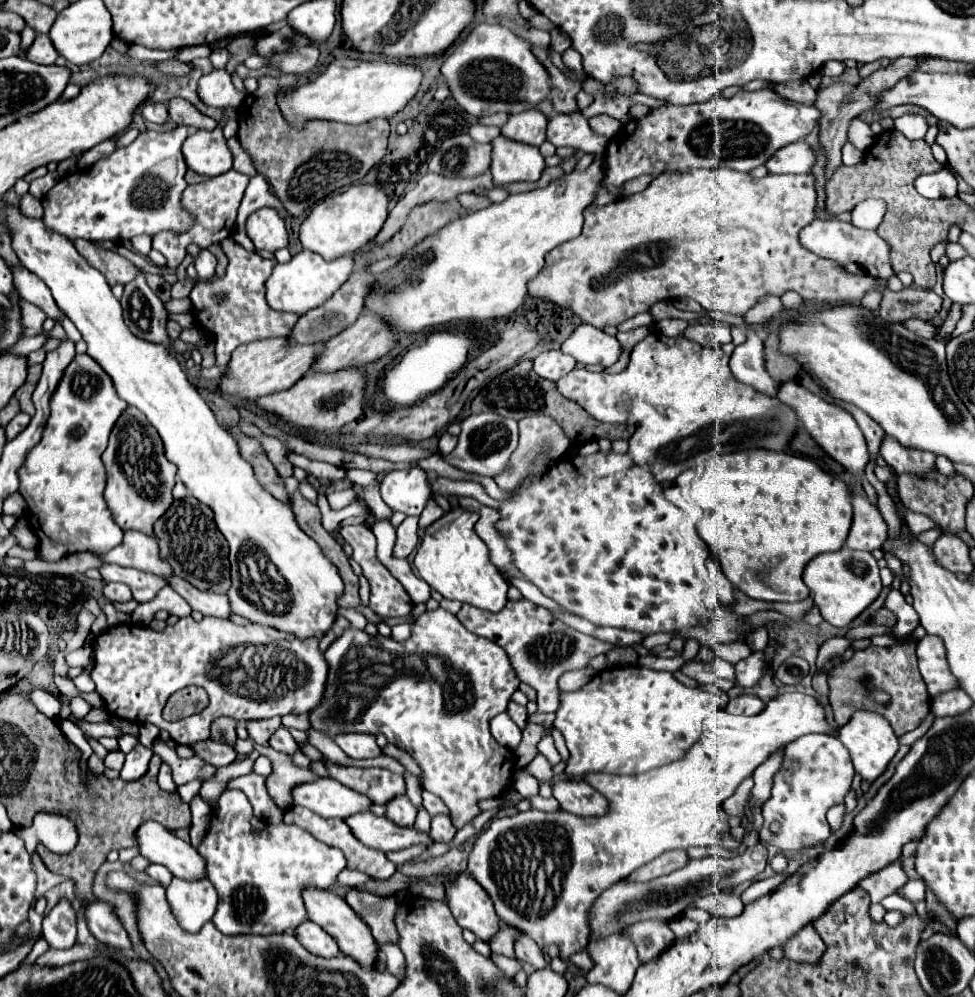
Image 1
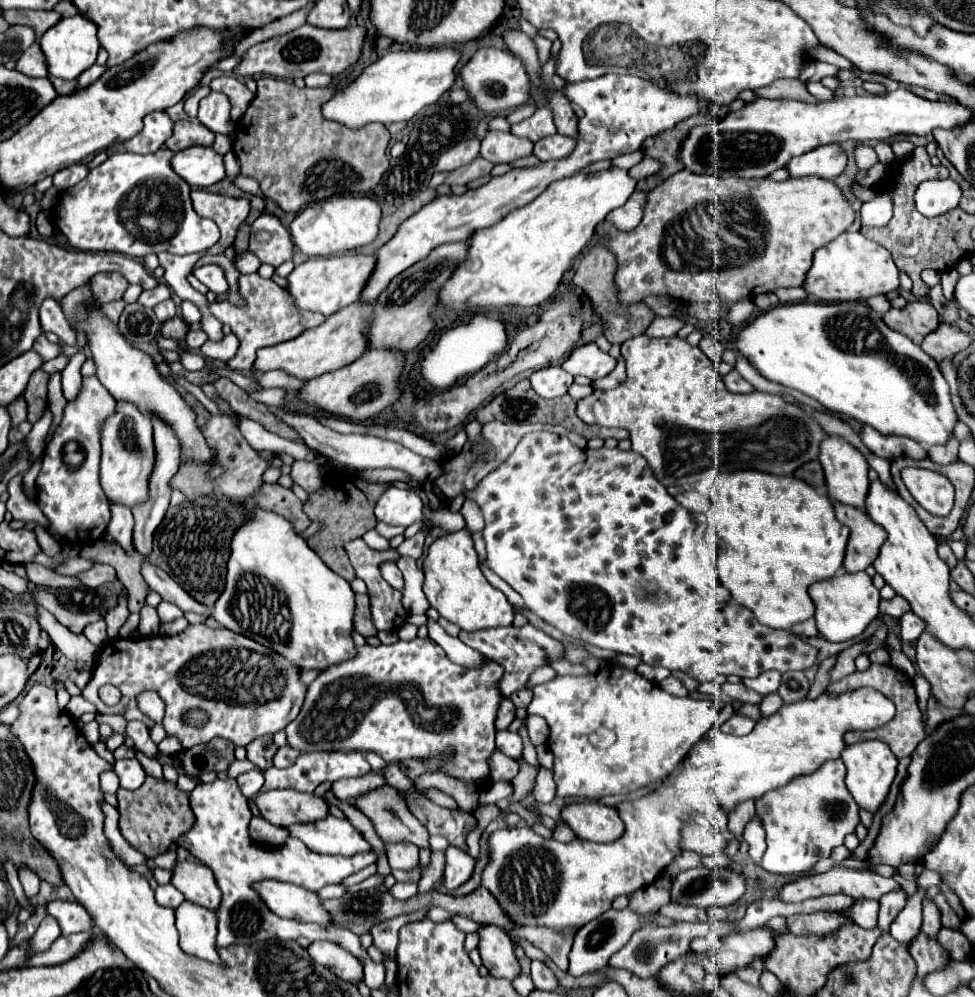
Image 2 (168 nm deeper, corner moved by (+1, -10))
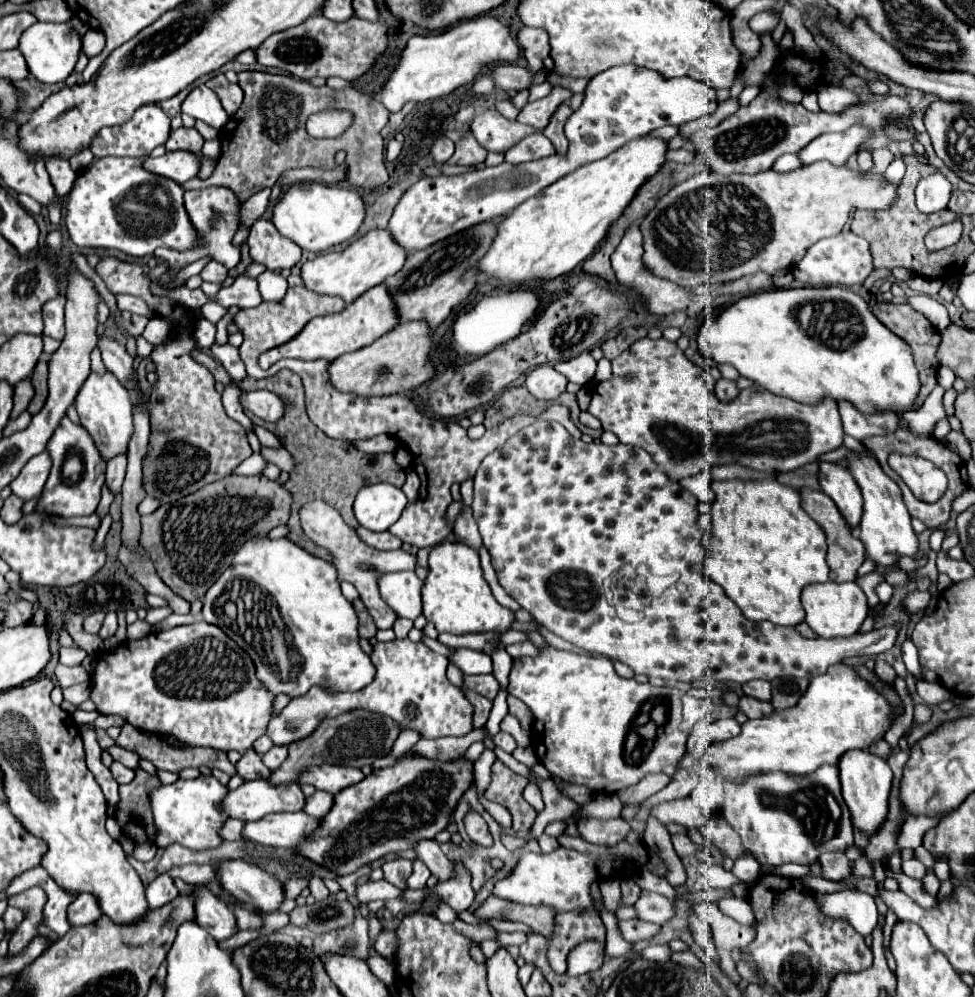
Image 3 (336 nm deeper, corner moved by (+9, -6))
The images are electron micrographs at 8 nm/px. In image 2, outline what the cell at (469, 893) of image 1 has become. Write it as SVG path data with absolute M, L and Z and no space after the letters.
M480 924L476 934L480 938L478 952L490 976L514 980L520 974L520 964L506 932L494 924Z

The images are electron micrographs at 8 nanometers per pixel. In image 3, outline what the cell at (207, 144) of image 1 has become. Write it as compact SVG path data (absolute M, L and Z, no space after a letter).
M166 152L160 158L152 158L152 156L144 158L142 168L146 172L152 172L152 174L158 174L182 184L198 174L200 160L198 156L190 152Z

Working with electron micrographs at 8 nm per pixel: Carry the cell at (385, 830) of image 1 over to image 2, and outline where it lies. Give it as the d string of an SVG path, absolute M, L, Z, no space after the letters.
M328 816L322 822L312 822L310 826L288 826L290 834L300 838L302 842L306 842L306 846L310 846L310 850L318 850L320 854L340 854L340 856L354 856L360 852L370 852L372 846L370 842L348 822L348 820L340 820L336 816Z

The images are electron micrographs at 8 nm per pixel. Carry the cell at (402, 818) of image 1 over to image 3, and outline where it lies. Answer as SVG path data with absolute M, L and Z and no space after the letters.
M398 858L394 862L386 862L382 866L384 872L384 880L398 886L400 890L406 890L406 878L412 874L412 862L406 858Z

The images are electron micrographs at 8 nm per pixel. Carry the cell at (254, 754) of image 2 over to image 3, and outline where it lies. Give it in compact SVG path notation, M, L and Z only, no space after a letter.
M248 750L240 762L236 764L238 774L248 782L248 780L258 780L258 778L268 778L270 770L266 770L266 766L262 764L260 756L254 750Z

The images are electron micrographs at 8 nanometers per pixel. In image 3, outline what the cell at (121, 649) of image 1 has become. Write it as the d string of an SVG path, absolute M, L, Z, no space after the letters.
M194 622L164 632L152 632L140 640L124 642L116 652L106 652L92 676L90 700L100 714L118 714L128 724L146 734L174 736L190 746L210 746L218 750L238 750L244 754L252 742L266 732L272 718L270 694L254 674L254 664L246 652L226 634L208 622Z

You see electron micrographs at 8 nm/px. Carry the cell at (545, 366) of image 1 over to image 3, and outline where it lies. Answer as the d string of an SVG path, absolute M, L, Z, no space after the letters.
M538 366L526 376L528 392L538 400L556 400L566 390L568 380L552 366Z

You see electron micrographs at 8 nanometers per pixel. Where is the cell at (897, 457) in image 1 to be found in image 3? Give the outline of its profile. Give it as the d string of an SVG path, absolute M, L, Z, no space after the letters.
M840 400L838 412L844 424L844 432L856 440L864 440L868 436L890 434L896 430L898 416L894 412L878 412L878 414L862 414L856 410L852 402Z

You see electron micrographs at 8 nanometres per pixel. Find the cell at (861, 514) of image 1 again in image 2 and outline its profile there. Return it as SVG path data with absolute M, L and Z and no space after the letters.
M834 502L834 510L836 516L850 528L844 570L858 572L868 568L886 542L886 530L882 530L882 526L878 526L864 510L858 510L854 506Z

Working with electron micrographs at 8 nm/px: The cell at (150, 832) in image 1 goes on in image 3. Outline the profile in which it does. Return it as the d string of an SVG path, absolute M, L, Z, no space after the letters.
M198 888L196 896L196 922L216 940L228 940L238 932L236 916L230 906L216 898L210 890Z

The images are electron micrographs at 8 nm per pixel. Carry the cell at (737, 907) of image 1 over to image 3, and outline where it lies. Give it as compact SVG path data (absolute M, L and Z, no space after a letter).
M642 890L634 908L636 908L636 918L640 918L644 922L652 922L652 924L662 924L662 922L670 920L670 914L674 914L672 900L660 896L660 894L654 894L654 892L646 892L646 890Z

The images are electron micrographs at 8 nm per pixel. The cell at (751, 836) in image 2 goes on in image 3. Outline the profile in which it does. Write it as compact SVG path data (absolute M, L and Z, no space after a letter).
M750 854L740 856L734 862L734 870L732 870L732 874L742 882L754 882L754 878L758 878L758 872L760 872L760 866L754 860L754 856L750 856Z

